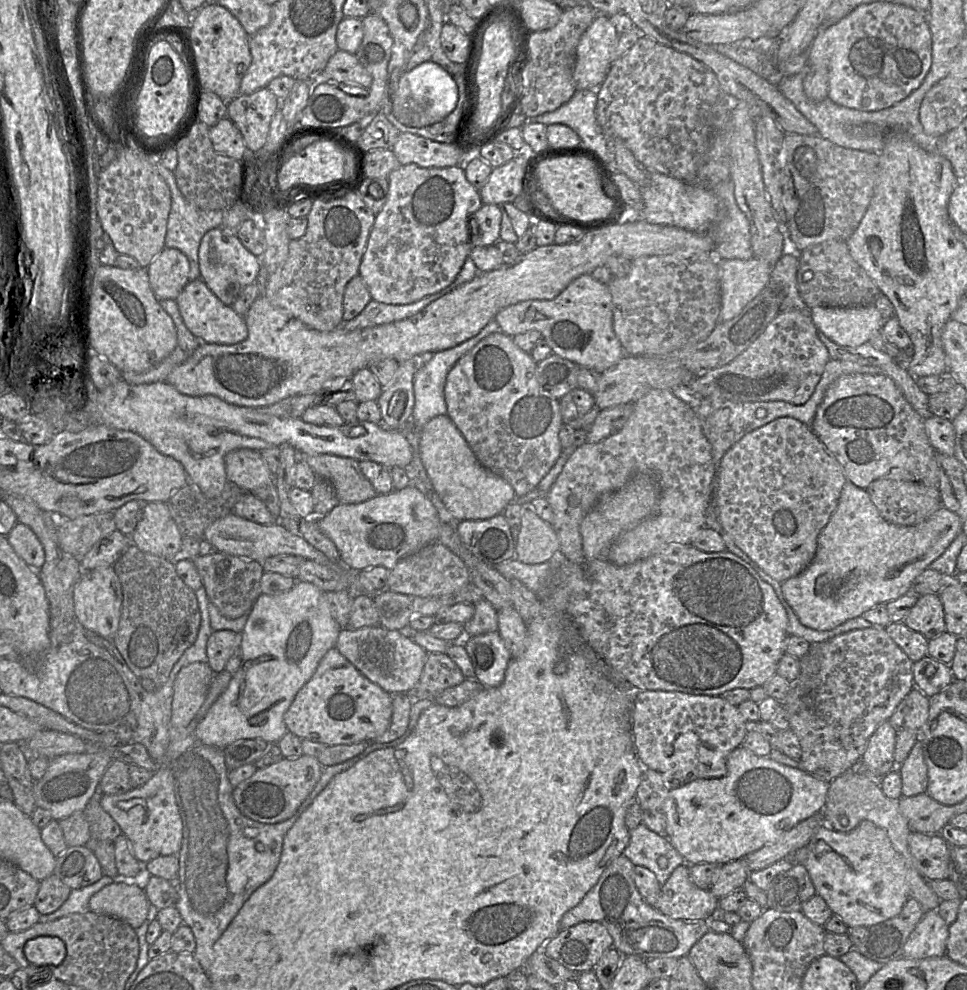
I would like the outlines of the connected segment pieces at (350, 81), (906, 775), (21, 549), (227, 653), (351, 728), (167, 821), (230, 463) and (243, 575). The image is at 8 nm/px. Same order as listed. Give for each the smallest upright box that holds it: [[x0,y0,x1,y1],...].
[[322,49,372,89],[896,740,928,797],[6,522,45,571],[207,630,241,674],[284,647,393,746],[101,763,183,864],[225,448,275,492],[191,551,264,619]]

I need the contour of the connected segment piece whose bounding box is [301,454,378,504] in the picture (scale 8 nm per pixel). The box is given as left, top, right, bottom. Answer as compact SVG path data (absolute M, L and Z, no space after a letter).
M332 454L308 455L301 459L316 476L333 485L339 503L357 504L378 495L371 482L361 472L356 459Z

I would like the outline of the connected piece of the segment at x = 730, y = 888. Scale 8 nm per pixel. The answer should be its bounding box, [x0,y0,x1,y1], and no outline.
[709,857,749,899]

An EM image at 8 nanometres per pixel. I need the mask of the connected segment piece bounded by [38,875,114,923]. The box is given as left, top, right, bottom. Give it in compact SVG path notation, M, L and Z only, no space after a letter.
M103 875L97 882L89 886L71 890L70 895L60 906L60 908L50 914L40 914L38 922L46 923L62 918L69 914L88 912L89 900L92 895L113 882L114 878Z

